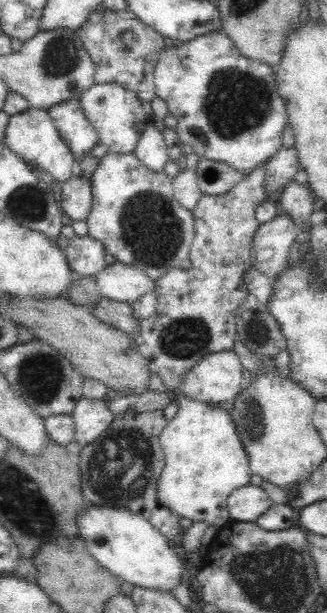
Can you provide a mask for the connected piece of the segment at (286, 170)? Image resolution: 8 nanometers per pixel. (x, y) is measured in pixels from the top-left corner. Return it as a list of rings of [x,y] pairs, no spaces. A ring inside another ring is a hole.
[[[295,145],[293,146],[280,146],[277,153],[272,155],[270,159],[265,163],[267,165],[267,191],[269,192],[268,199],[270,195],[276,193],[276,191],[282,191],[284,189],[284,185],[288,183],[288,181],[294,180],[294,176],[298,171],[301,171],[301,165],[299,163],[297,157],[297,150],[295,149]]]

